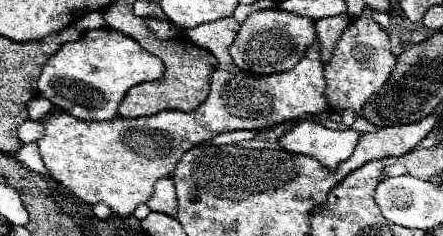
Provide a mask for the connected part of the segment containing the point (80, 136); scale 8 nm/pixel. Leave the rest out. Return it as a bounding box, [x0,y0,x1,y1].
[38,17,330,217]

